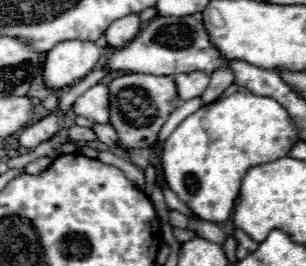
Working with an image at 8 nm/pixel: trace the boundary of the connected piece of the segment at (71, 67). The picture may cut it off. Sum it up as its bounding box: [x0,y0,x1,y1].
[42,40,104,90]

